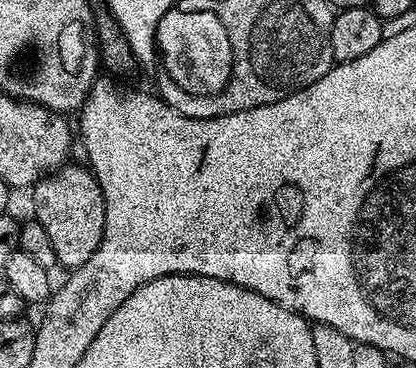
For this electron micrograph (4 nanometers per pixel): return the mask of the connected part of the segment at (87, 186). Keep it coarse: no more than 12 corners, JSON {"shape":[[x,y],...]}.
{"shape":[[89,166],[32,188],[33,218],[66,269],[104,233],[106,198]]}

